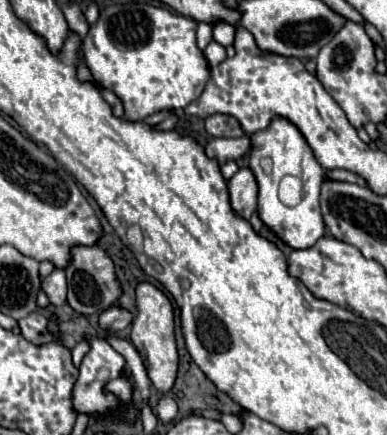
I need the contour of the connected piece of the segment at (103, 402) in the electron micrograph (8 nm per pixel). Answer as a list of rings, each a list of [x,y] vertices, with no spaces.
[[[88,337],[88,353],[84,355],[82,359],[82,365],[80,365],[80,377],[74,385],[74,393],[72,393],[72,399],[74,399],[74,407],[78,413],[88,413],[90,417],[96,417],[96,415],[102,415],[102,413],[108,413],[110,409],[118,407],[118,401],[114,395],[110,393],[104,393],[104,385],[110,381],[110,379],[116,379],[124,369],[126,369],[126,361],[120,353],[116,353],[108,343],[106,339],[100,339],[100,337]]]

